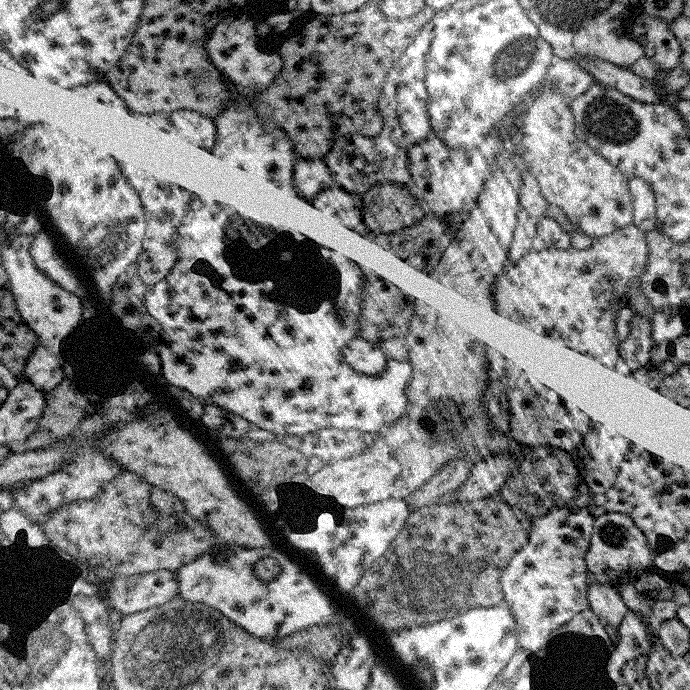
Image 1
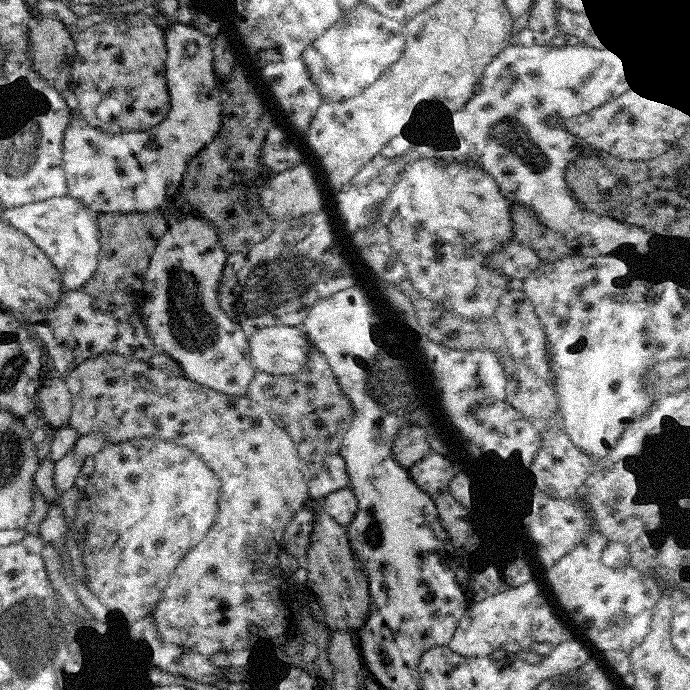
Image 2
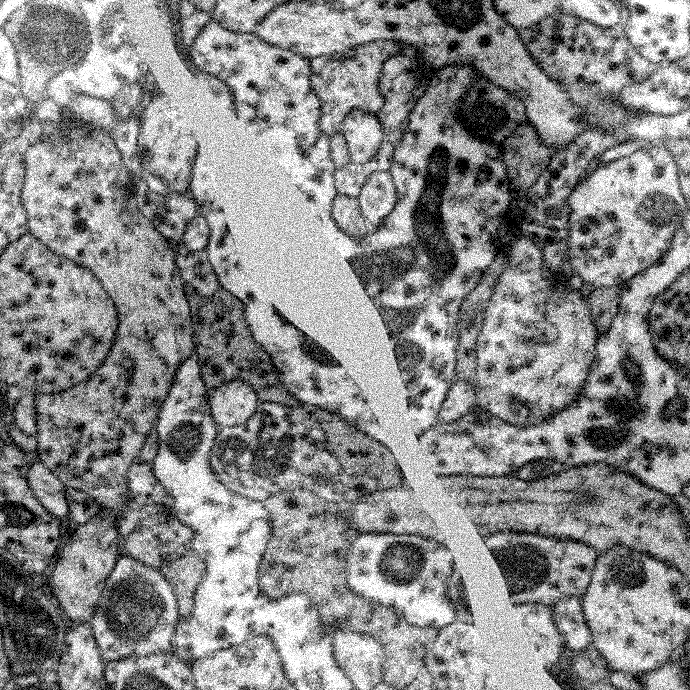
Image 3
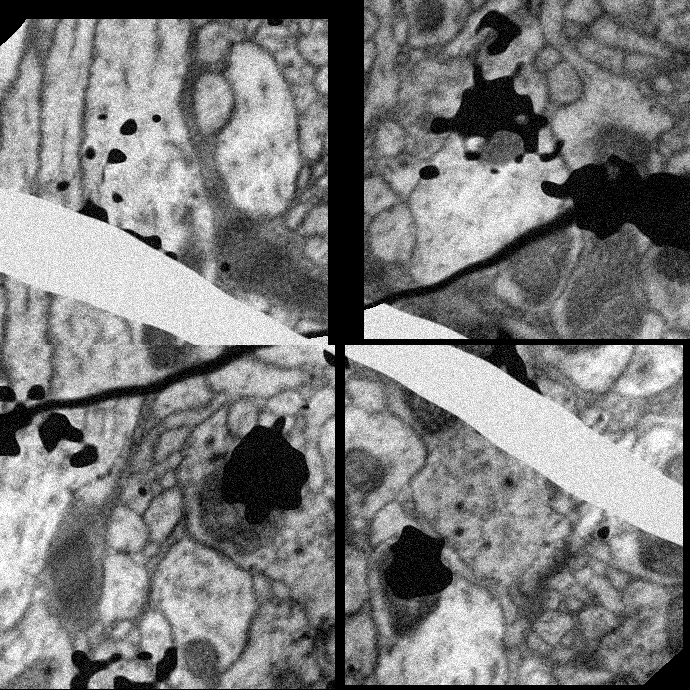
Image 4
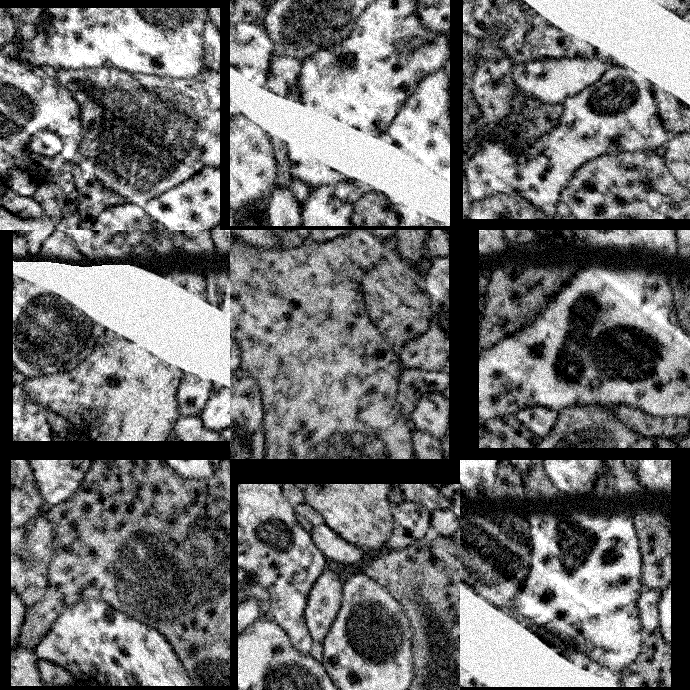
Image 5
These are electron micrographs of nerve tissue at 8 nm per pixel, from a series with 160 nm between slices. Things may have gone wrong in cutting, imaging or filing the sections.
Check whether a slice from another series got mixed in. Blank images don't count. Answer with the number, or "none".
4

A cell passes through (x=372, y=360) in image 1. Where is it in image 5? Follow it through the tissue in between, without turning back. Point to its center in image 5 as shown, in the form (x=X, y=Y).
(x=227, y=406)

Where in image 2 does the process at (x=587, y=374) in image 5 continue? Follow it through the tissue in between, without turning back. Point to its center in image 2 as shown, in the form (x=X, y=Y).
(x=513, y=124)

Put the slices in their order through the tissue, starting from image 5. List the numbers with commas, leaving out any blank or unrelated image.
5, 3, 2, 1

